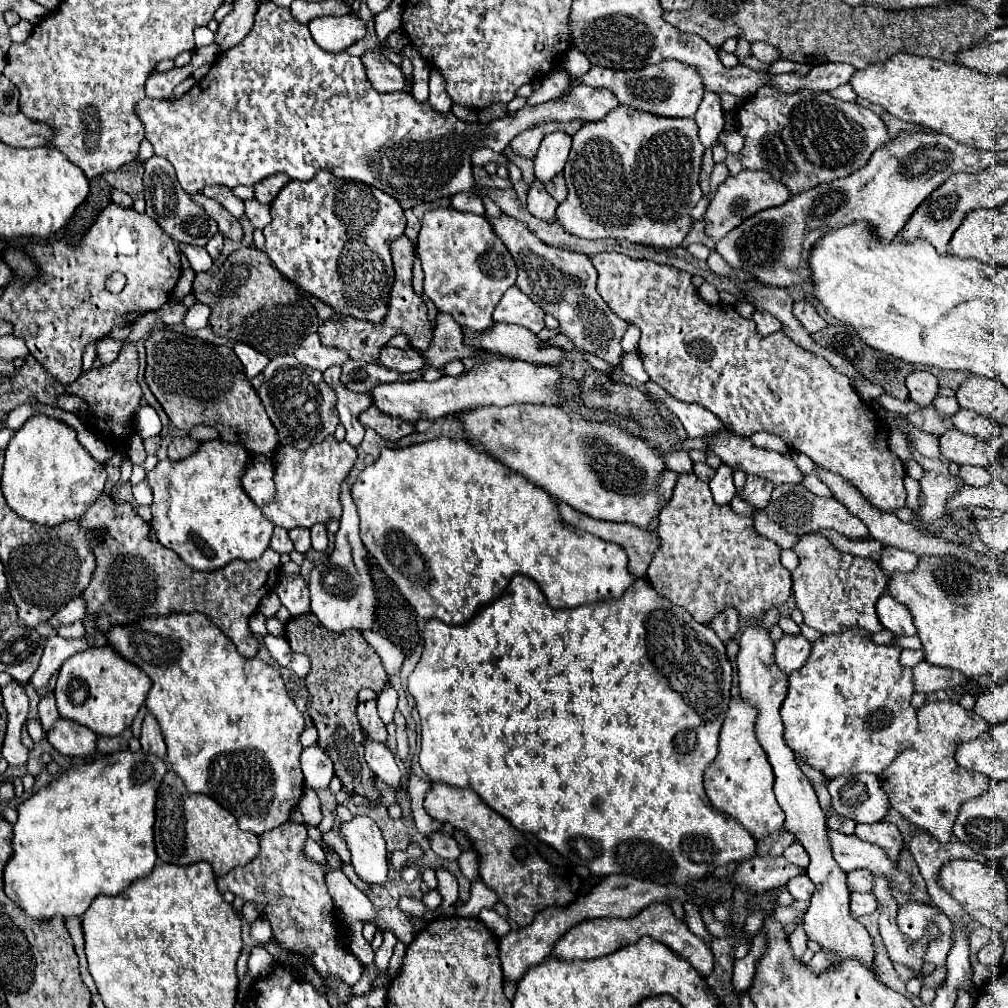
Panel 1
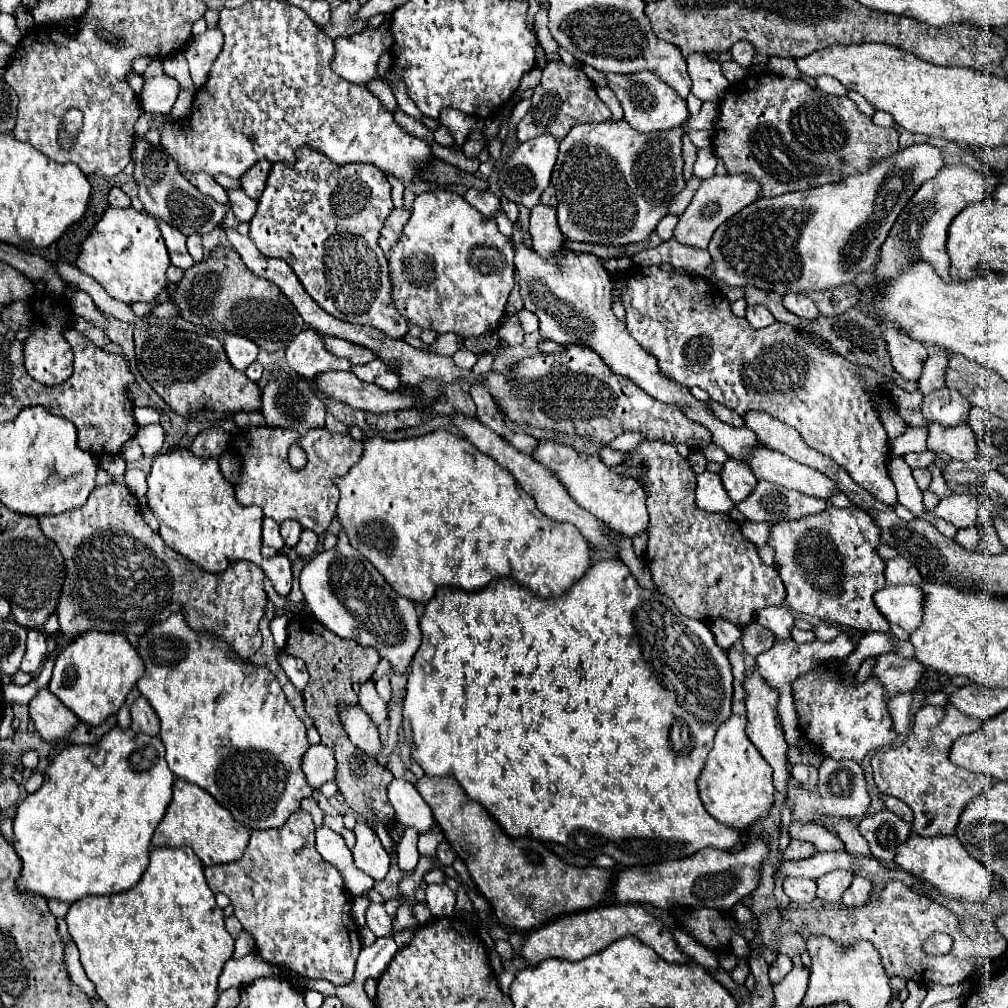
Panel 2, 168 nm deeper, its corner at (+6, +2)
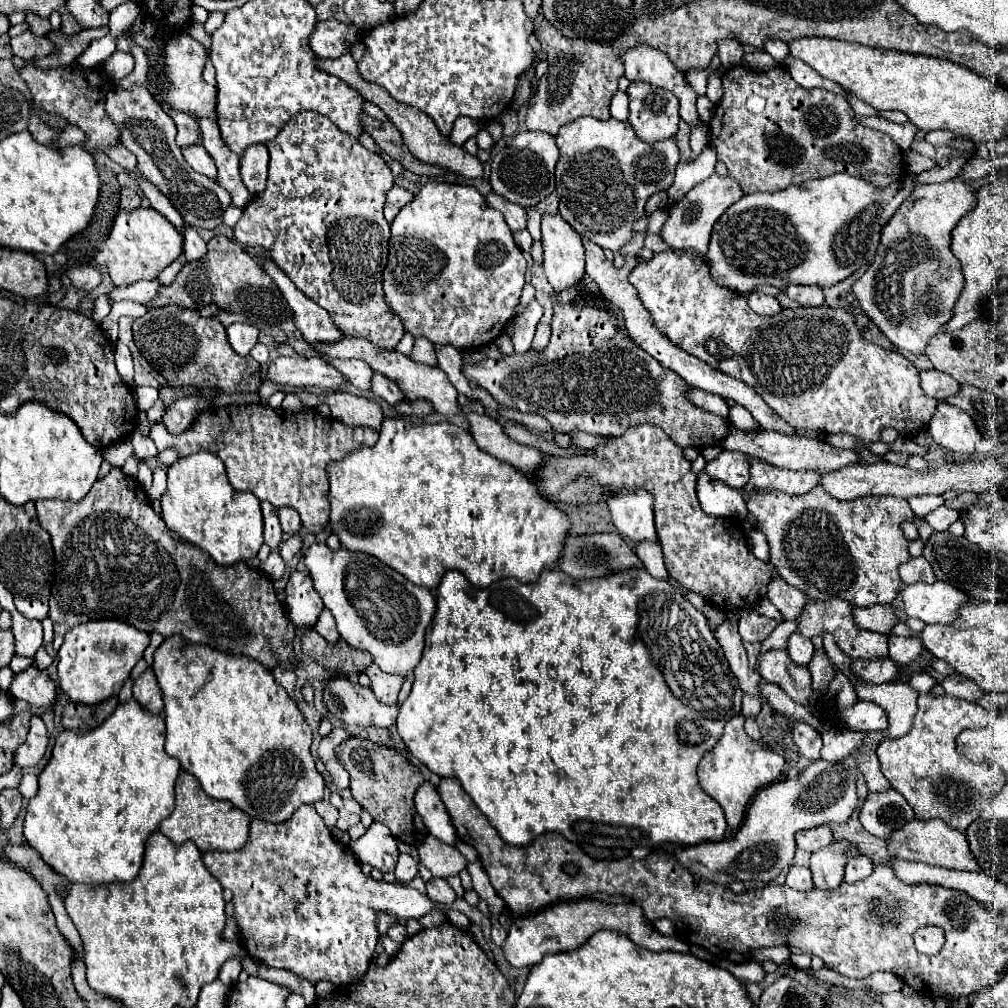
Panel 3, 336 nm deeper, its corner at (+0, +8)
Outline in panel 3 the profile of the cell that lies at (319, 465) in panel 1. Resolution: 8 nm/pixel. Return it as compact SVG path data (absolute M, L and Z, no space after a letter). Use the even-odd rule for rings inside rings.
M249 404L249 406L225 406L215 408L209 412L203 412L197 422L183 434L173 436L167 432L167 428L159 422L151 426L151 440L155 442L157 450L175 448L179 456L189 456L199 450L207 450L215 456L219 456L225 462L227 478L233 490L237 492L251 492L259 500L269 500L275 508L291 506L299 512L303 528L311 534L319 534L327 522L329 522L329 500L327 500L327 472L325 466L329 460L341 460L345 454L349 454L355 448L361 446L373 446L377 442L379 432L367 426L347 426L335 418L327 418L319 412L313 412L313 408L305 408L297 414L285 412L283 408L269 408L263 404Z

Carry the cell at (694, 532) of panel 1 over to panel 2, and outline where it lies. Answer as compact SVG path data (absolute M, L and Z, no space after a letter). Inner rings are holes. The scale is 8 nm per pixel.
M647 440L647 442L643 442L639 448L635 448L635 450L629 454L627 464L631 466L629 472L627 472L627 476L637 476L637 474L639 474L639 476L645 480L645 486L647 486L647 510L649 510L649 518L651 518L651 520L649 520L649 528L647 528L647 532L649 532L649 544L647 544L647 552L645 552L645 562L647 562L647 566L649 566L649 572L651 572L651 578L653 578L653 584L657 586L657 590L659 590L661 594L667 594L667 598L671 598L671 600L675 602L675 606L677 606L679 612L683 612L687 618L697 618L697 620L703 620L703 622L713 622L713 620L723 618L723 620L733 622L733 624L739 626L739 628L745 628L745 626L749 626L751 622L755 622L755 616L757 616L763 608L767 608L767 606L781 606L781 604L783 604L783 600L785 600L785 586L783 586L783 580L779 578L775 566L769 566L769 564L765 564L765 562L761 560L759 548L757 548L753 542L749 542L747 538L743 538L743 534L741 534L737 522L731 520L729 514L707 514L705 510L699 510L699 508L695 506L695 486L697 486L697 482L695 482L695 472L691 470L687 458L679 456L679 452L677 452L677 448L675 448L673 444L663 444L663 442L659 442L659 440Z

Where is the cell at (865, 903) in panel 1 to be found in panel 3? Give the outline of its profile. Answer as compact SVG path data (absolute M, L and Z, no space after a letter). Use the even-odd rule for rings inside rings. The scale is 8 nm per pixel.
M855 856L845 866L845 882L853 884L867 878L873 872L873 862L869 856Z

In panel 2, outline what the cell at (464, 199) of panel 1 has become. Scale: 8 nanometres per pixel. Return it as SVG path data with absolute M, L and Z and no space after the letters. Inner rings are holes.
M469 188L465 194L463 194L463 198L473 206L473 208L477 208L483 216L487 216L487 218L491 218L491 214L495 214L497 210L499 210L499 200L491 194L491 192L481 192L481 190L475 190L475 188Z

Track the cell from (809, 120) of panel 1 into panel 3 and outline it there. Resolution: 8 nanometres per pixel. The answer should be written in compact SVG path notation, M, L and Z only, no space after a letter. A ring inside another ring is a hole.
M733 66L729 68L725 74L723 74L723 98L717 102L715 106L715 112L713 112L713 118L709 122L709 142L711 146L715 146L717 150L717 158L727 166L729 170L729 176L733 176L733 180L737 180L737 184L741 184L741 190L745 194L753 194L753 192L777 192L777 190L785 190L787 186L791 184L801 184L801 182L807 182L807 180L813 180L813 178L825 178L825 176L831 176L831 174L837 174L837 172L847 172L851 176L857 176L857 178L863 178L863 180L869 180L869 184L873 184L875 188L887 188L891 182L897 182L903 174L905 174L905 166L903 166L903 156L901 156L901 150L899 146L883 132L875 132L867 126L861 126L859 122L853 120L853 108L847 104L845 98L837 96L837 94L831 94L827 90L821 90L821 88L803 88L799 86L791 76L789 72L779 66L779 68L773 68L769 72L759 72L759 70L751 70L751 68L745 68L745 66Z

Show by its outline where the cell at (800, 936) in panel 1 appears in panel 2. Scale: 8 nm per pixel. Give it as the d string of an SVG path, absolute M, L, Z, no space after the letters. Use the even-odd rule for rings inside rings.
M779 954L775 964L769 968L769 978L771 978L771 984L777 984L781 982L789 972L791 972L793 964L791 964L791 958L785 956L785 954Z

